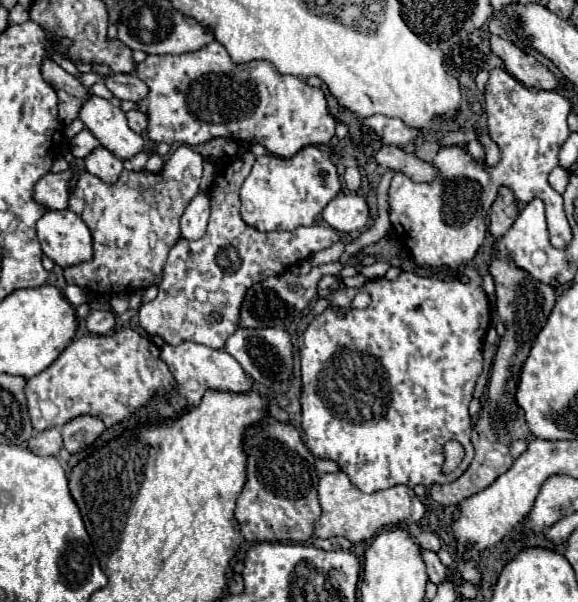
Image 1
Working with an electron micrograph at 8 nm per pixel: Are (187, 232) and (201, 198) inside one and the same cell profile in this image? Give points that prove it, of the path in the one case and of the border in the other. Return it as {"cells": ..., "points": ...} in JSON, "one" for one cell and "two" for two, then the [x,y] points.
{"cells":"one","points":[[190,232],[195,221]]}

